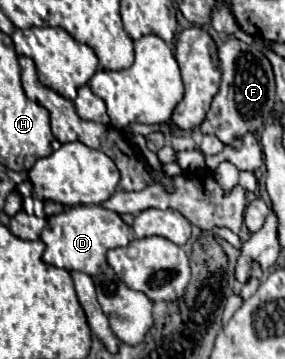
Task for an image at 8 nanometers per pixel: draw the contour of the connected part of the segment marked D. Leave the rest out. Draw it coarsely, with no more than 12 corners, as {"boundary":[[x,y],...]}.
{"boundary":[[102,205],[52,215],[44,261],[90,277],[132,229]]}

